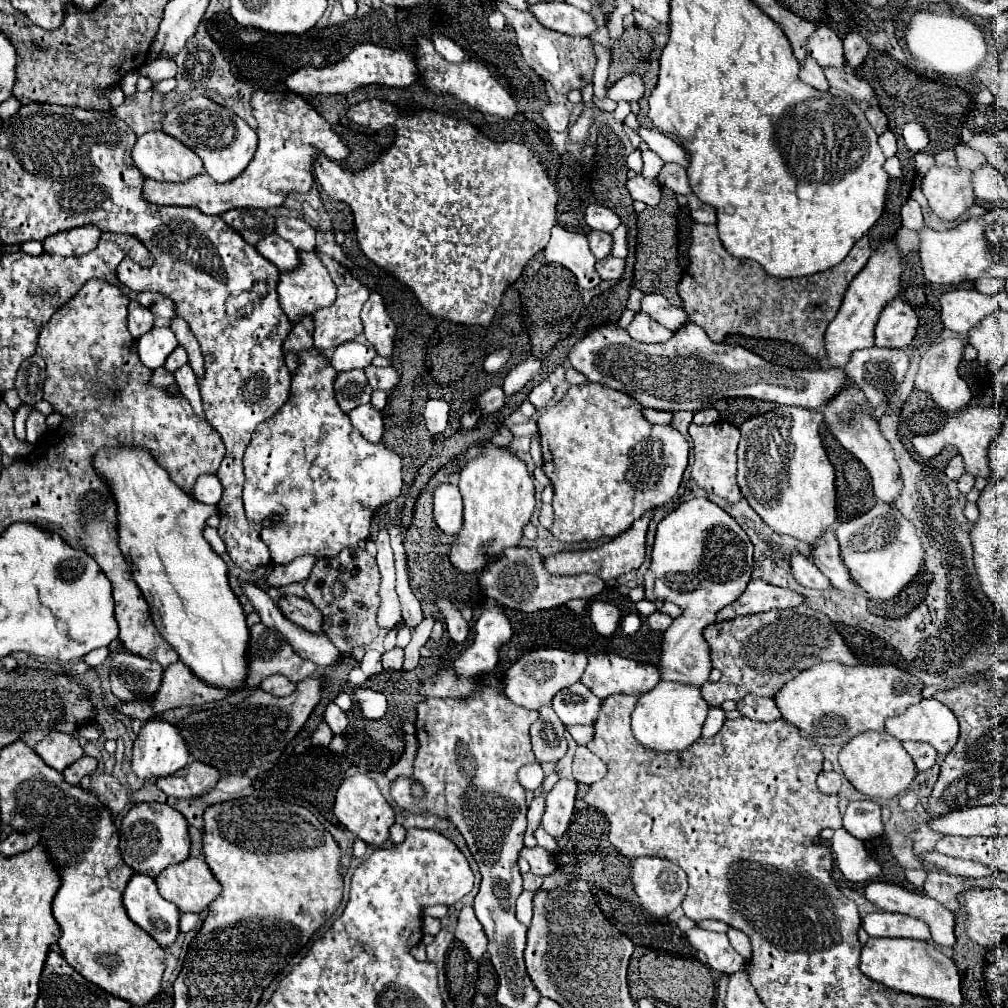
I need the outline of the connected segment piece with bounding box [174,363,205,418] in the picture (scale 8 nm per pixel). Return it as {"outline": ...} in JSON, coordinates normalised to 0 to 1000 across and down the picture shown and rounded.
{"outline":[[[186,360],[186,362],[182,362],[182,364],[179,364],[176,368],[174,368],[173,372],[178,388],[181,392],[186,394],[192,409],[198,415],[203,414],[196,379],[194,378],[195,376],[190,365]]]}

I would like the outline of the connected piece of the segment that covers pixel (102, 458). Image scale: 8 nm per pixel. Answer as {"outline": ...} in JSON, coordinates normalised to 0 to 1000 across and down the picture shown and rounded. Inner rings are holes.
{"outline":[[[100,445],[94,453],[94,463],[108,479],[118,509],[118,543],[128,555],[132,574],[150,602],[150,610],[160,632],[178,648],[178,654],[201,676],[213,682],[237,686],[243,676],[245,656],[243,640],[247,636],[247,622],[243,608],[225,578],[225,561],[201,535],[201,521],[209,511],[216,510],[214,502],[203,501],[180,487],[154,455],[140,445]]]}

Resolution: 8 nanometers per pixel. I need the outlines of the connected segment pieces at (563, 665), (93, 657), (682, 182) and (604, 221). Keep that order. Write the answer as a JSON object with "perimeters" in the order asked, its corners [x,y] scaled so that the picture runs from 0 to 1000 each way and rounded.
{"perimeters":[[[[535,644],[519,650],[515,656],[511,656],[503,668],[501,668],[501,688],[503,691],[521,701],[521,703],[537,703],[537,699],[547,699],[553,686],[572,678],[582,662],[582,650],[580,648],[566,648],[557,644]]],[[[94,644],[92,648],[86,648],[82,654],[84,654],[84,658],[86,660],[90,660],[90,662],[96,662],[96,660],[100,660],[100,658],[104,658],[104,654],[108,652],[108,644]]],[[[660,162],[652,178],[654,178],[656,184],[664,186],[672,193],[680,193],[680,195],[686,193],[686,184],[684,184],[684,178],[682,178],[682,170],[676,164]]],[[[584,203],[580,209],[580,219],[586,227],[594,227],[600,231],[606,231],[616,221],[614,215],[600,203]]]]}

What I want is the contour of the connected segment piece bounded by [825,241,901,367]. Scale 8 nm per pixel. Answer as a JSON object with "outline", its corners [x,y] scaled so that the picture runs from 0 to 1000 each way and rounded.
{"outline":[[[876,239],[860,259],[856,269],[844,279],[830,314],[820,324],[818,344],[826,364],[836,364],[846,348],[860,346],[866,342],[868,320],[872,316],[872,311],[878,307],[878,303],[890,295],[892,275],[894,275],[894,255],[890,251],[890,245],[886,239]]]}

